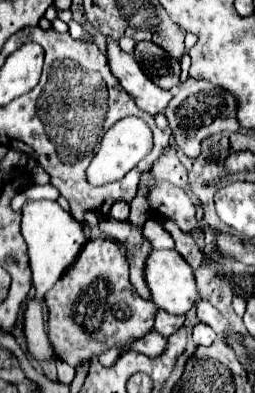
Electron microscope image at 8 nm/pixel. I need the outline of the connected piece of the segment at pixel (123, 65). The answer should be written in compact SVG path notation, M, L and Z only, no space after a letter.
M107 39L107 61L113 75L121 81L121 87L135 99L139 109L155 115L167 107L171 101L171 91L159 89L153 81L149 81L135 57L121 51L113 39Z

